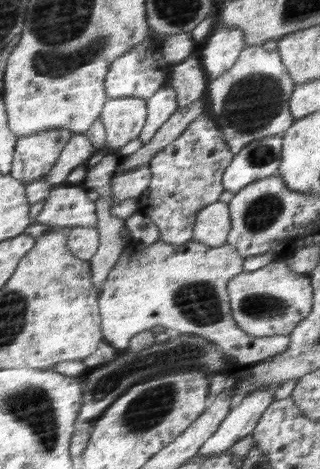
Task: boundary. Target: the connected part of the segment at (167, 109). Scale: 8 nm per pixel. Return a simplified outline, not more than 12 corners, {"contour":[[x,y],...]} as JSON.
{"contour":[[165,85],[146,100],[147,145],[178,108],[177,92]]}

